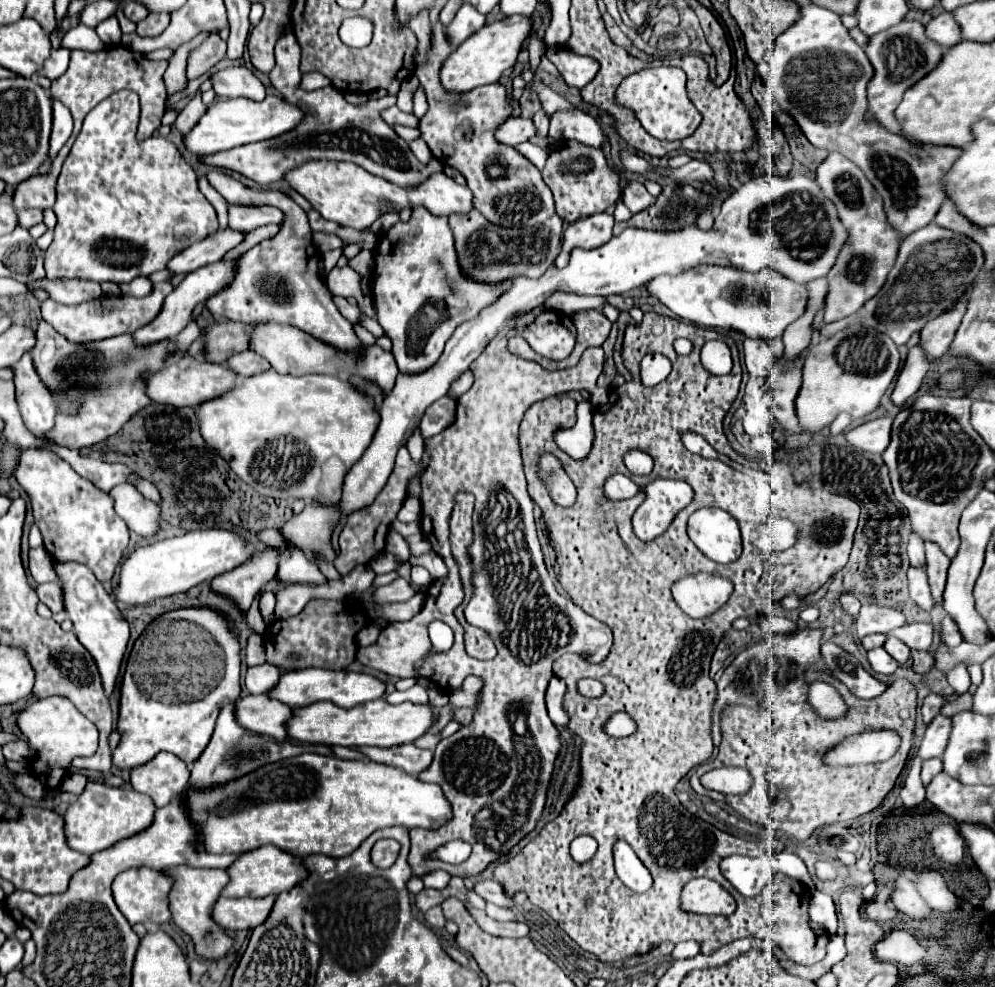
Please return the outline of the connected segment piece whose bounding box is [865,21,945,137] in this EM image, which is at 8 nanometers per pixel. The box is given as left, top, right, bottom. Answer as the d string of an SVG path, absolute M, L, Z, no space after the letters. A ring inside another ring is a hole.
M901 21L901 23L877 33L877 35L871 35L865 45L865 53L871 59L871 65L875 71L869 85L867 85L867 99L869 99L867 119L877 121L889 133L903 137L903 129L895 117L895 109L901 103L903 93L907 89L911 89L917 81L921 81L927 73L931 73L939 65L945 49L925 35L923 23Z

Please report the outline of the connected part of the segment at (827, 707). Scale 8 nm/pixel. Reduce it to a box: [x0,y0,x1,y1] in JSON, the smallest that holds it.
[809,683,845,719]

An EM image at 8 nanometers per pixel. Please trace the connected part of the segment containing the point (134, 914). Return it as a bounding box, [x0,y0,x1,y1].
[113,867,173,927]

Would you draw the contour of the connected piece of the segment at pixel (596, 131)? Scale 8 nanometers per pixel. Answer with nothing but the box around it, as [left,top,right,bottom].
[549,107,605,149]

